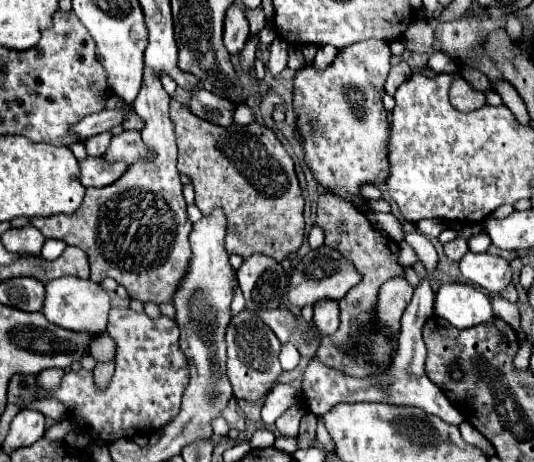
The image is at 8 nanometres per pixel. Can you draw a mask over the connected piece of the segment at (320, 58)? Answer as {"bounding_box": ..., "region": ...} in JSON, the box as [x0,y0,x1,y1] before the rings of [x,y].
{"bounding_box":[314,46,338,70],"region":[[[320,46],[320,48],[318,48],[318,52],[316,52],[314,66],[316,66],[318,70],[324,70],[328,64],[332,64],[332,62],[334,62],[336,54],[338,54],[338,50],[336,50],[336,48],[332,48],[332,46]]]}

